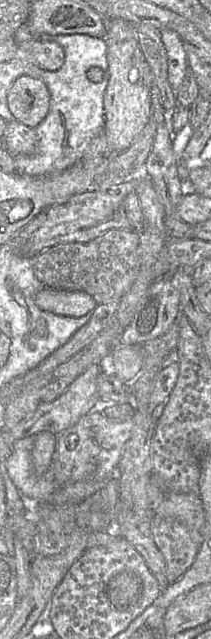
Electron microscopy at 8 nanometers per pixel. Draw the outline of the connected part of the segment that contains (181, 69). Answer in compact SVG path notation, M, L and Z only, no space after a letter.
M170 29L160 31L160 38L167 54L168 81L174 91L178 90L189 70L187 54L179 35Z

